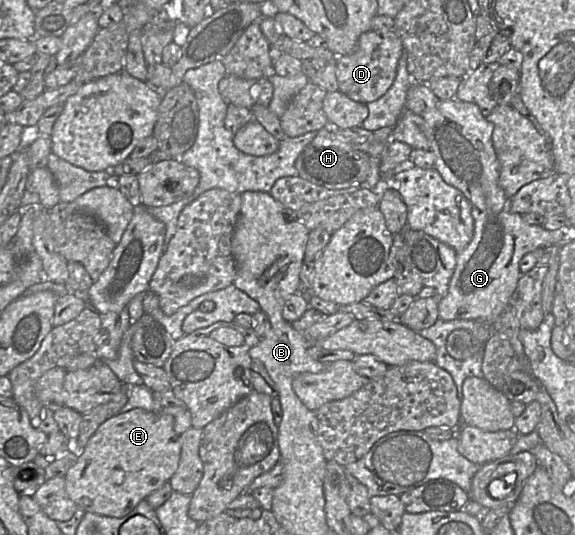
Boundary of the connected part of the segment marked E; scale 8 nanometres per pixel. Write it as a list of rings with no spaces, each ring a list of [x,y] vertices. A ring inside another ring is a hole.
[[[134,408],[104,421],[90,437],[77,462],[64,476],[68,497],[82,510],[120,518],[130,513],[142,500],[161,488],[176,472],[181,454],[180,435],[174,431],[172,415]]]

